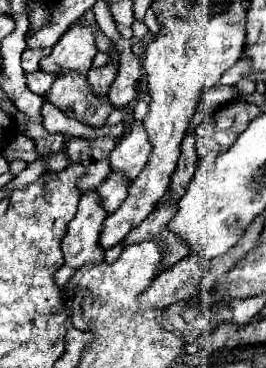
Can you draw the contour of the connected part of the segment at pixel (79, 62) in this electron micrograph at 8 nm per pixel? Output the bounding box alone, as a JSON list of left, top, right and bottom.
[40,22,96,74]

